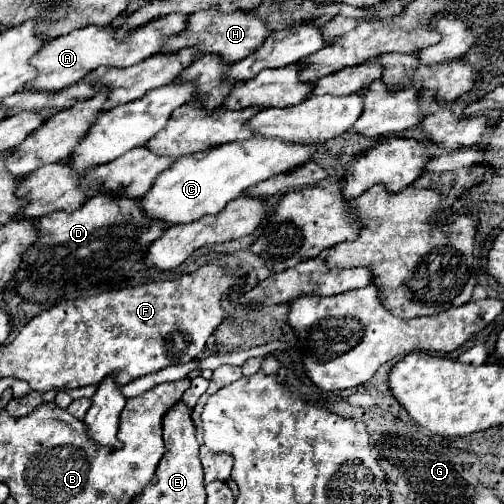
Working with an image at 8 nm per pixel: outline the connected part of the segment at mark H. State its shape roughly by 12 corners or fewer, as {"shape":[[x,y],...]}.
{"shape":[[218,6],[188,18],[160,52],[200,46],[224,62],[250,56],[268,38],[266,22]]}

